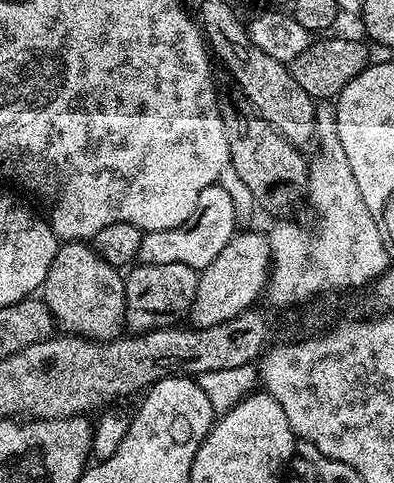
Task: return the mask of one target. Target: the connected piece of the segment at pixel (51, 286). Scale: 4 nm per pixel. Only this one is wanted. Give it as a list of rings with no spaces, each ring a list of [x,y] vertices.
[[[67,241],[59,244],[56,255],[52,259],[52,267],[48,267],[48,275],[42,284],[40,297],[41,300],[46,302],[48,311],[52,311],[57,328],[75,337],[89,337],[92,341],[115,341],[116,338],[123,336],[124,330],[126,329],[126,283],[123,274],[112,263],[105,261],[98,254],[98,250],[94,248],[93,244],[87,243],[86,241]]]

